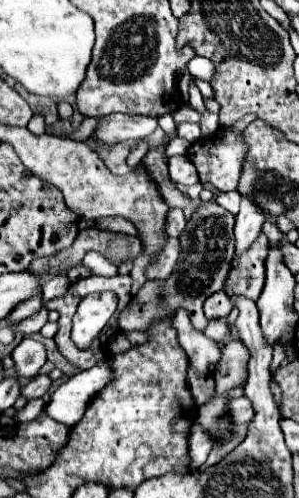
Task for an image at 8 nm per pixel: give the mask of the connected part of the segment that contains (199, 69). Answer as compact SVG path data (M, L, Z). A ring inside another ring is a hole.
M194 57L190 63L188 63L188 71L194 79L202 79L206 83L212 83L212 77L216 73L214 69L214 63L210 59L204 59L204 57Z

